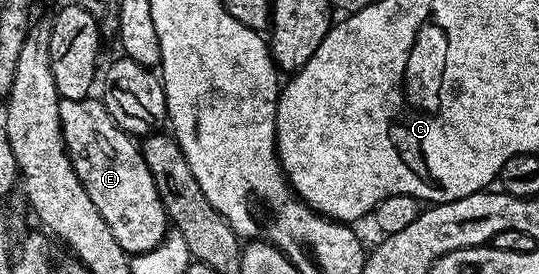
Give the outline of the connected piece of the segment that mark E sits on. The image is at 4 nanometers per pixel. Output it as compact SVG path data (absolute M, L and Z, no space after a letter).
M89 95L82 99L61 100L60 126L64 150L68 152L82 187L106 221L110 234L125 253L145 253L158 247L169 236L168 213L158 195L150 167L146 167L141 146L120 130L116 120L106 111L103 100L96 98L95 101L94 98Z

